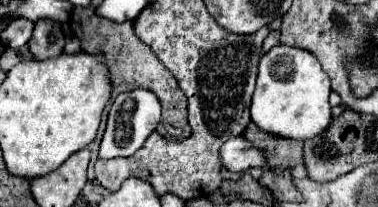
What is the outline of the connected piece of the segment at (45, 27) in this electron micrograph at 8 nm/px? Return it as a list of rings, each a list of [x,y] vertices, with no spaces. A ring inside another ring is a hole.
[[[41,18],[35,22],[33,28],[33,36],[27,42],[31,54],[37,60],[47,60],[53,58],[55,54],[63,52],[63,44],[65,44],[65,36],[61,30],[61,24],[49,18]]]

